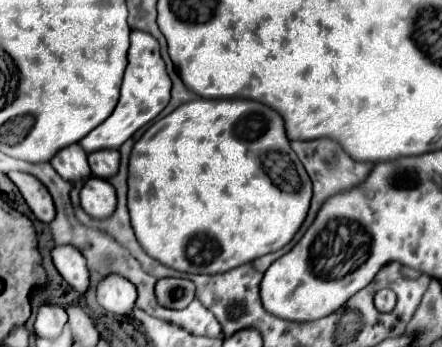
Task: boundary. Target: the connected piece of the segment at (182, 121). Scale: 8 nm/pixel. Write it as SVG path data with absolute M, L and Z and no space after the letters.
M195 99L189 103L183 103L173 113L159 119L145 131L145 135L135 143L131 161L129 161L129 213L131 213L131 223L135 229L137 241L147 251L147 255L183 273L209 273L209 275L225 273L261 255L279 251L299 231L301 223L307 217L309 201L311 201L311 179L303 163L299 161L299 157L289 145L289 139L285 135L285 121L271 107L265 107L263 103L249 101L249 99L221 99L221 101L219 99Z

